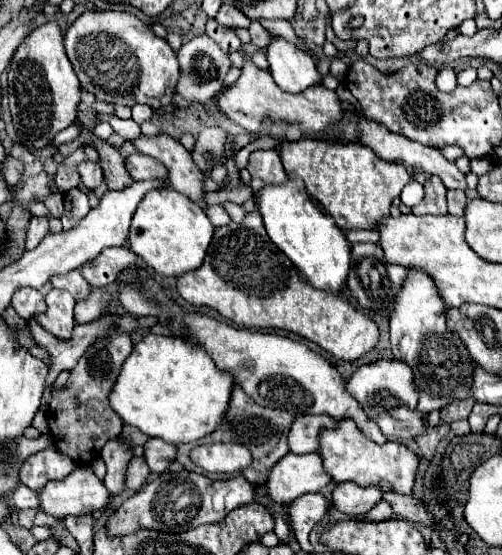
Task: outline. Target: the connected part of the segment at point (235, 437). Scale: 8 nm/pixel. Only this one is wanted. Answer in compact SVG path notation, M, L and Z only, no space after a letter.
M235 386L233 392L231 392L229 410L227 410L225 418L221 420L221 424L217 426L217 430L213 430L211 434L199 438L193 444L199 446L199 444L211 444L211 442L233 442L233 444L247 446L251 450L251 454L253 454L253 472L249 476L245 476L245 478L253 488L259 488L267 478L267 470L277 460L283 458L283 454L273 454L273 450L281 442L281 434L283 434L283 440L285 440L293 418L295 418L295 414L289 414L285 410L275 410L275 408L265 408L265 406L255 404L239 386Z

